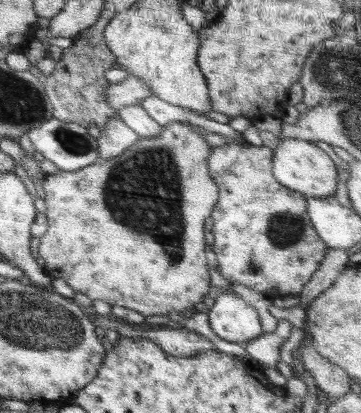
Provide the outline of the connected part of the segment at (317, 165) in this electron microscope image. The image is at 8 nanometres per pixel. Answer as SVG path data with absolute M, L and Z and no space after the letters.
M280 138L272 155L272 172L285 187L306 197L329 197L337 191L337 167L331 156L315 146L315 142L297 138Z

